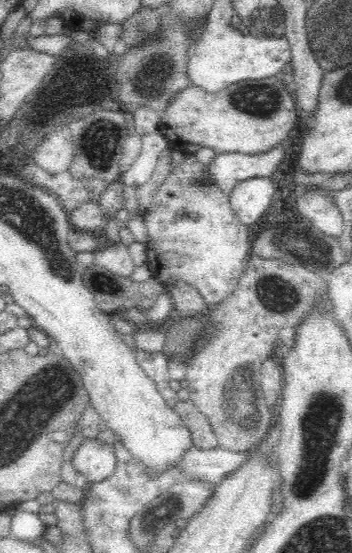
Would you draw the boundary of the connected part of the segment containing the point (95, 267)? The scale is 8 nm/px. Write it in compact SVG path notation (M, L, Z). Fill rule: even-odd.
M90 264L86 270L84 270L84 286L86 290L94 296L96 300L96 306L100 312L104 314L114 314L118 310L150 310L156 302L156 298L164 292L164 284L156 282L156 278L152 276L150 280L146 282L132 282L132 278L124 278L124 276L116 276L112 272L108 272L104 266L96 264Z

